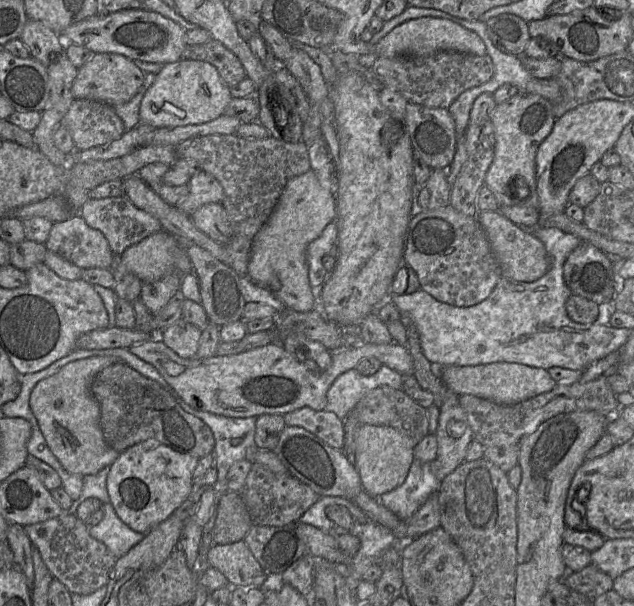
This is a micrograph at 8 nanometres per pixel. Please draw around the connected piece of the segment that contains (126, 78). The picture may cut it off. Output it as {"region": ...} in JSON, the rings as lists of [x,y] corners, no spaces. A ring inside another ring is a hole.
{"region":[[[114,53],[95,54],[79,69],[73,83],[74,100],[90,99],[116,107],[130,101],[143,85],[145,74],[135,62],[123,55]]]}

